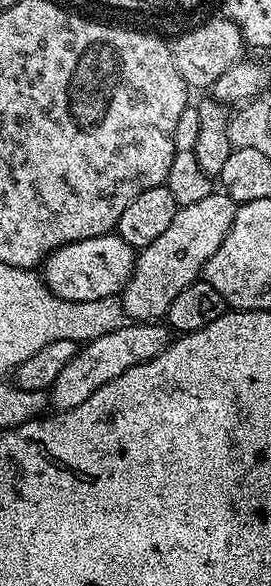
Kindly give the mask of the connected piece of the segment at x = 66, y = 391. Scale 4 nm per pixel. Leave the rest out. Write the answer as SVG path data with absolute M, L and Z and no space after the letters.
M126 322L119 330L111 330L111 334L82 343L75 358L71 358L71 362L59 370L59 378L55 378L51 389L52 407L56 411L66 412L80 406L91 398L91 394L95 394L95 390L99 390L99 386L107 386L107 382L119 378L119 374L155 358L170 343L170 329L161 322Z

